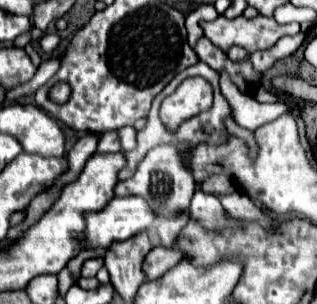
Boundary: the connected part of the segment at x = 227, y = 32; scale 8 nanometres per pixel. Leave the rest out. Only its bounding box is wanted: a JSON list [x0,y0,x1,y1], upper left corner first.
[201,16,301,54]

